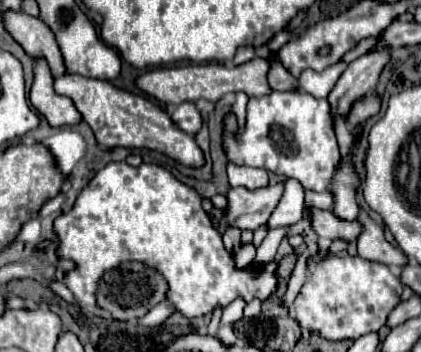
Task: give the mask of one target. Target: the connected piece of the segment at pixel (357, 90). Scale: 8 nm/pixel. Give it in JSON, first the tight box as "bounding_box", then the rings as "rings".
{"bounding_box":[328,48,390,116],"rings":[[[390,48],[370,50],[368,54],[350,62],[328,96],[332,112],[346,116],[354,100],[366,96],[370,90],[376,88],[378,78],[388,62],[390,62]]]}

